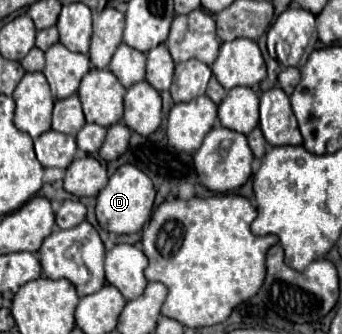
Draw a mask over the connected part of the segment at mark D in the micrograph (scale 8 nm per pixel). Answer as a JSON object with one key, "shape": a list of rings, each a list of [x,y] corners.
{"shape":[[[125,163],[109,177],[109,183],[97,195],[97,221],[105,231],[117,235],[137,233],[153,213],[153,199],[155,199],[155,189],[151,179],[135,165]]]}

